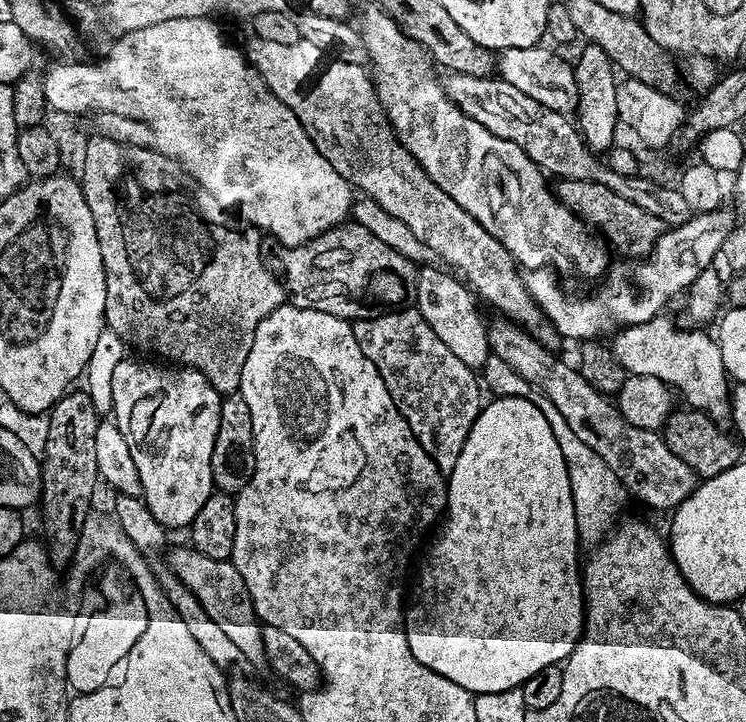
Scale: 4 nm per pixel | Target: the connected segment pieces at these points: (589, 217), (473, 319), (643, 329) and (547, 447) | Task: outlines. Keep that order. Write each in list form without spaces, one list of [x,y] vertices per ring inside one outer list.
[[[560,180],[555,185],[554,191],[560,197],[560,201],[571,212],[575,212],[589,229],[599,233],[615,251],[617,248],[624,256],[647,257],[658,242],[658,238],[662,238],[666,231],[666,225],[657,215],[642,210],[629,199],[614,194],[613,190],[608,190],[606,186],[598,185],[597,182]]]
[[[424,266],[419,269],[418,290],[414,301],[416,311],[422,314],[422,318],[426,318],[430,330],[434,330],[438,338],[442,338],[444,345],[456,357],[462,358],[468,368],[480,370],[488,360],[490,349],[488,325],[485,317],[480,317],[475,303],[477,304],[477,301],[474,299],[472,288],[459,275],[440,266]]]
[[[661,314],[645,324],[619,329],[610,340],[617,362],[631,375],[658,378],[675,390],[689,409],[723,421],[723,416],[725,419],[730,412],[730,377],[724,369],[719,343],[713,337],[711,340],[704,330],[679,332],[666,317]]]
[[[501,396],[492,398],[481,407],[478,418],[466,438],[466,446],[454,464],[454,470],[447,473],[448,506],[444,529],[440,537],[432,544],[420,573],[416,576],[416,585],[411,585],[410,599],[404,609],[404,629],[406,642],[410,642],[410,654],[422,662],[434,674],[442,674],[442,678],[450,678],[458,686],[476,696],[493,696],[499,692],[508,692],[512,688],[520,688],[538,670],[546,670],[546,666],[567,661],[568,655],[576,648],[584,635],[584,578],[582,575],[582,556],[580,560],[580,535],[578,534],[578,518],[574,514],[574,494],[570,490],[570,474],[566,466],[566,458],[562,458],[562,446],[558,446],[558,438],[554,438],[550,422],[546,422],[546,414],[534,402],[526,398]]]

